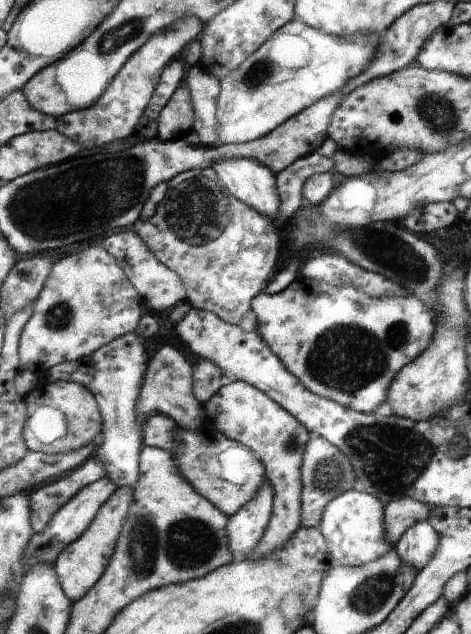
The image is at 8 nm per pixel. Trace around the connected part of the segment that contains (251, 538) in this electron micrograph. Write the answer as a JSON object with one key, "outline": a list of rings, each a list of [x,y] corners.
{"outline":[[[266,480],[266,485],[260,490],[258,496],[230,518],[229,548],[234,558],[255,556],[272,520],[273,504],[275,504],[275,491]]]}

